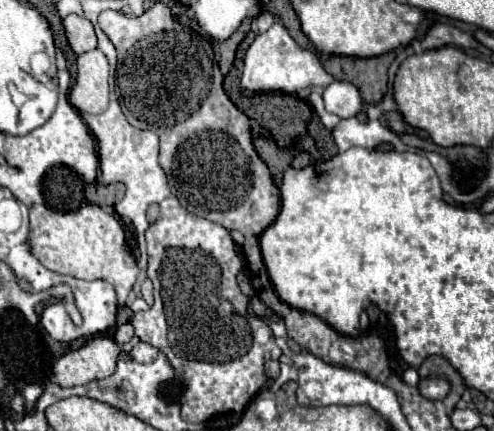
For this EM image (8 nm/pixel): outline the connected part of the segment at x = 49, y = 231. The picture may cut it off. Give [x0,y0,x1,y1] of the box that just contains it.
[28,205,138,307]

